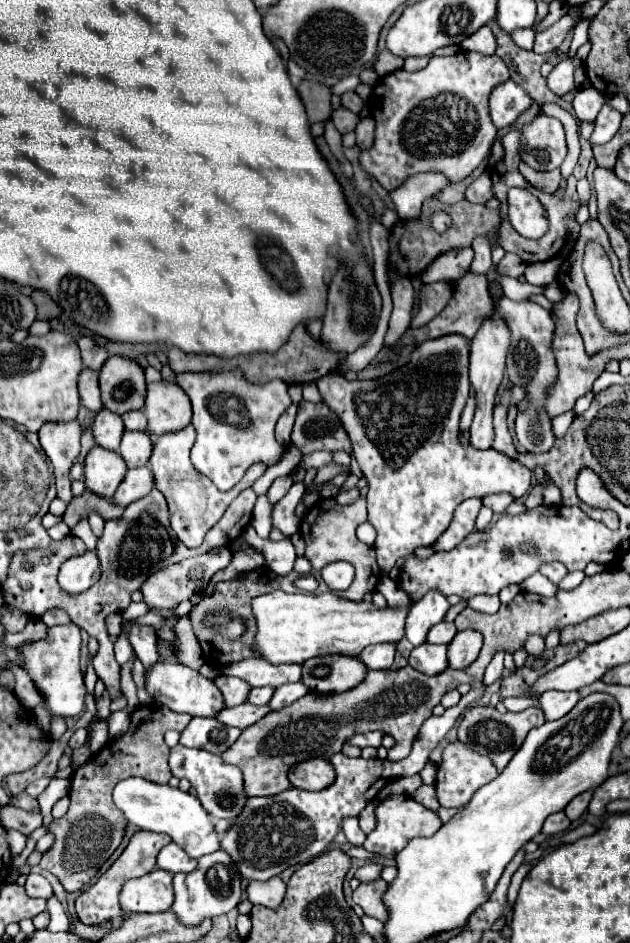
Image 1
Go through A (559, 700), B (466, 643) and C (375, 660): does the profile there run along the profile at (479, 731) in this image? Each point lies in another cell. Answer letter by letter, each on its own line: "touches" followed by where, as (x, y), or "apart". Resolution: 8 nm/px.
A: touches (543, 713)
B: apart
C: apart

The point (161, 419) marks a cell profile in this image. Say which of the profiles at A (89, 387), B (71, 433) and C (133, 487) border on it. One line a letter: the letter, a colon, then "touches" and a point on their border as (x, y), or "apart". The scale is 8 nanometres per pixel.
A: apart
B: apart
C: apart

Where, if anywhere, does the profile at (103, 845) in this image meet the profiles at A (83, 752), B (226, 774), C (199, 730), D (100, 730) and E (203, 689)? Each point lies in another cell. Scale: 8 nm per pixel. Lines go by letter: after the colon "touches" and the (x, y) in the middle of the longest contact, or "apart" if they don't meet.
A: touches (85, 762)
B: touches (168, 763)
C: touches (187, 724)
D: touches (101, 748)
E: touches (177, 711)

